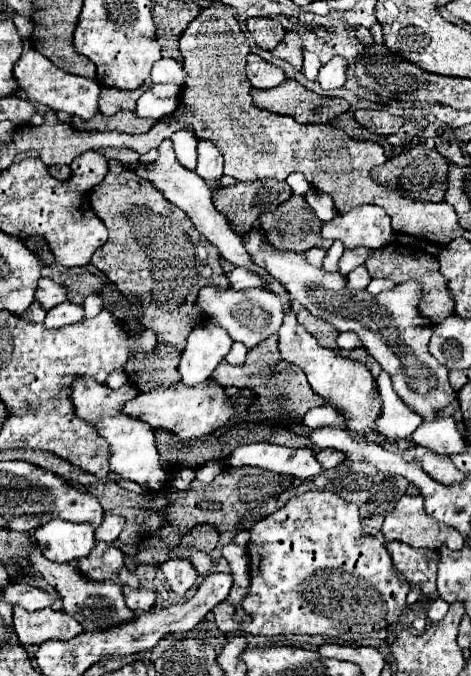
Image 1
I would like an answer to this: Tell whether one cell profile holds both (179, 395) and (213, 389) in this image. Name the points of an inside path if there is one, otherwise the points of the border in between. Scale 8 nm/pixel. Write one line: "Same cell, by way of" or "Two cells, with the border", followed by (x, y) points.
Same cell, by way of (196, 395)

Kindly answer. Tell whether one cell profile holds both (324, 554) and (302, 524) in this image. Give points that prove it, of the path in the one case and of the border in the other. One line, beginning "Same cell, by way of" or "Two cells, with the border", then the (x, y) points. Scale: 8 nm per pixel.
Same cell, by way of (323, 545)

